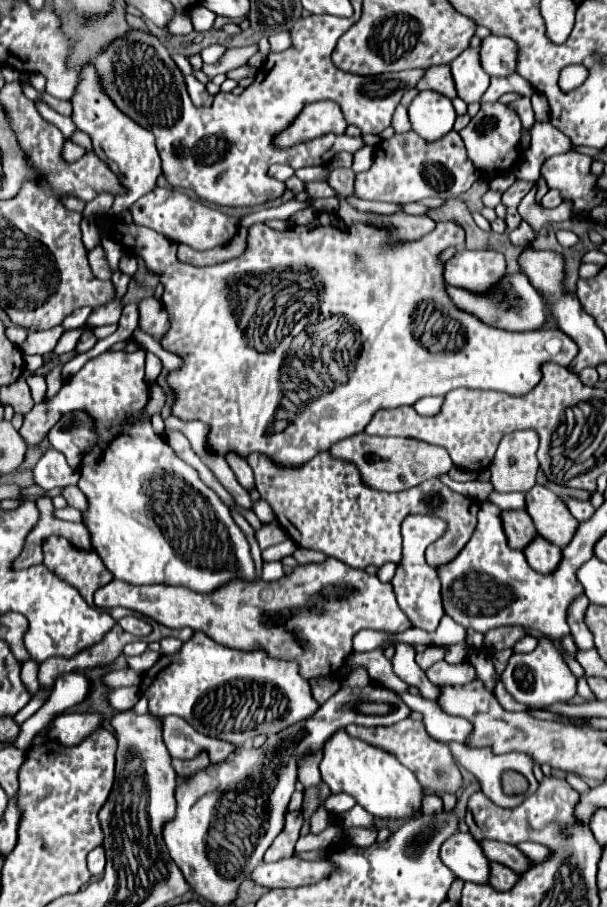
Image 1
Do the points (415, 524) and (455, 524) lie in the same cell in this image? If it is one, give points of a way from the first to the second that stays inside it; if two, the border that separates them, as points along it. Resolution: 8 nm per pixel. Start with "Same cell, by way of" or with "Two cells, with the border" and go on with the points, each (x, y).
Two cells, with the border (400, 561), (403, 549), (402, 523), (411, 514), (420, 514), (439, 517), (446, 524), (444, 534), (426, 549), (425, 558), (429, 564)

